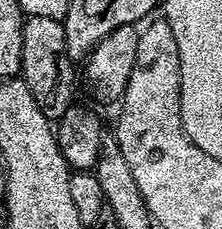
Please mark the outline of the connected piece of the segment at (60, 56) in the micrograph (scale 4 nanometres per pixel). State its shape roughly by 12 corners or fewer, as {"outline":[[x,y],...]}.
{"outline":[[27,16],[20,75],[50,120],[74,106],[63,22]]}

